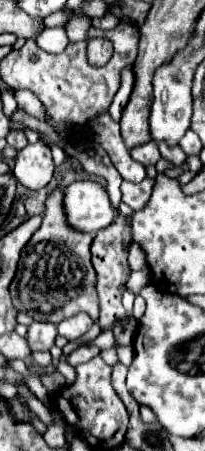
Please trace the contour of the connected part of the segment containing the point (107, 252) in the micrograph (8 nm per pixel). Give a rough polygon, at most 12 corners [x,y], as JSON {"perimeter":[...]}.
{"perimeter":[[122,214],[92,242],[102,330],[126,316],[130,276],[124,246],[130,222]]}

